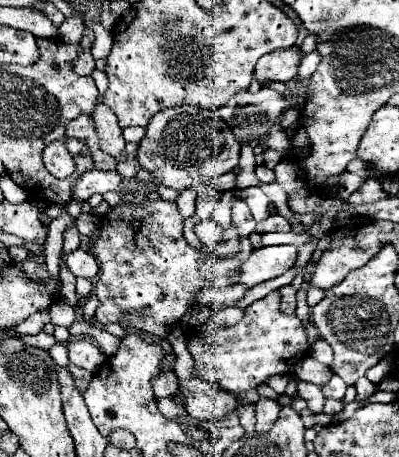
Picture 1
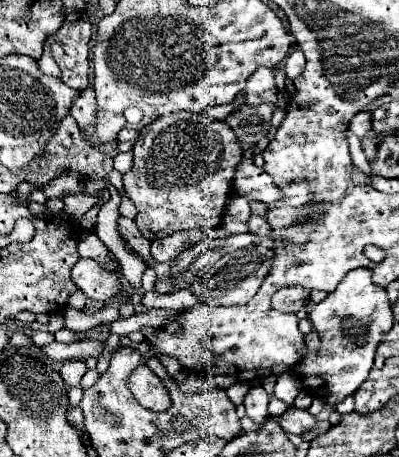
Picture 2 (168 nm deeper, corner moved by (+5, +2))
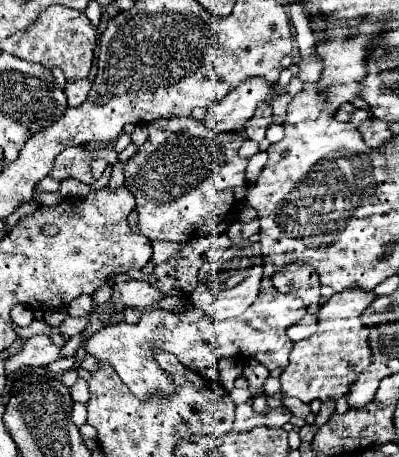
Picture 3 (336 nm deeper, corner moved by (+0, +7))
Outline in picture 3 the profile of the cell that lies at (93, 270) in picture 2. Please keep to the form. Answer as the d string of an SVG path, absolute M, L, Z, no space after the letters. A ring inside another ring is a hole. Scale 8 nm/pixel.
M130 280L122 284L114 284L114 292L112 292L112 302L116 306L122 306L122 308L130 306L138 310L146 310L162 298L164 294L154 286L150 286L146 280Z

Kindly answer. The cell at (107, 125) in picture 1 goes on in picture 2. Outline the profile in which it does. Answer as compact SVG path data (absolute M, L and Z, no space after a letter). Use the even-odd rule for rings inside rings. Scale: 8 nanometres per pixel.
M91 87L81 91L81 95L73 103L69 115L75 117L81 131L89 129L95 123L95 119L97 119L97 99L95 99L95 91Z

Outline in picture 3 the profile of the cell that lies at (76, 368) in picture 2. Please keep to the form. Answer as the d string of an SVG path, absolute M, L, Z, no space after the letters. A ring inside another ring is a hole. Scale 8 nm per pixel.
M78 378L78 382L70 388L70 394L72 394L72 400L74 402L80 402L80 404L86 404L90 400L90 390L88 390L88 382Z

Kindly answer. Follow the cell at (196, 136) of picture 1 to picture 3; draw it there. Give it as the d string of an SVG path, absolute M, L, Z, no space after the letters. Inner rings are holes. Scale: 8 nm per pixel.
M166 118L148 124L148 140L124 166L124 184L136 198L138 228L148 240L170 240L186 244L192 238L224 234L230 224L236 222L244 208L244 196L248 182L244 178L246 160L238 156L238 148L244 138L238 132L214 134L204 122L194 118Z

